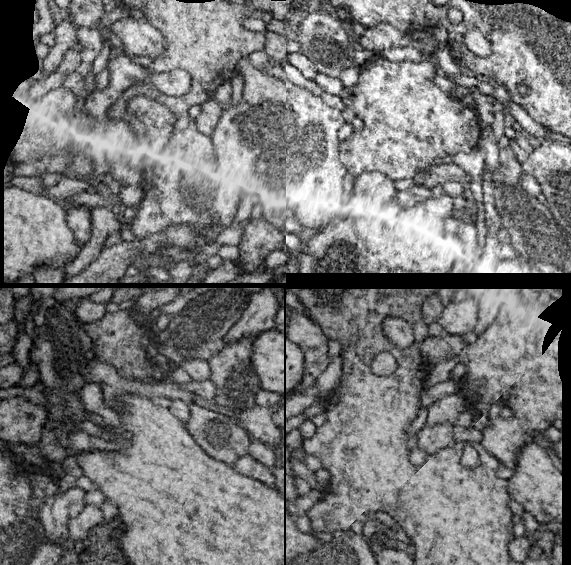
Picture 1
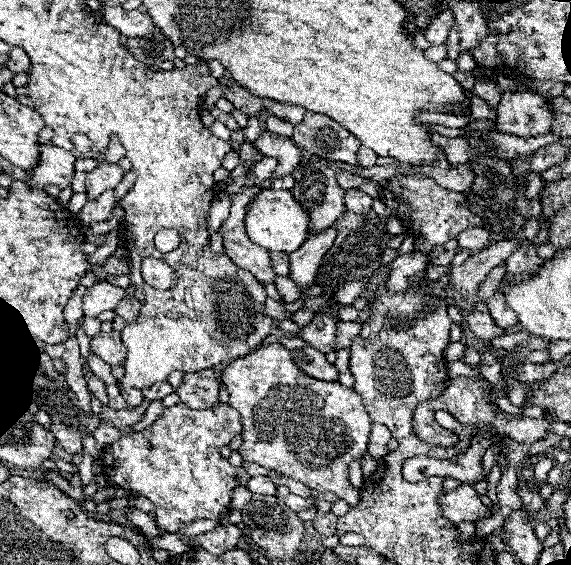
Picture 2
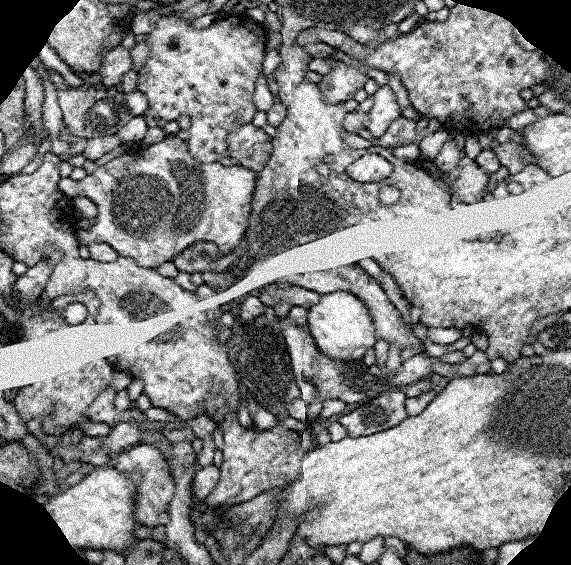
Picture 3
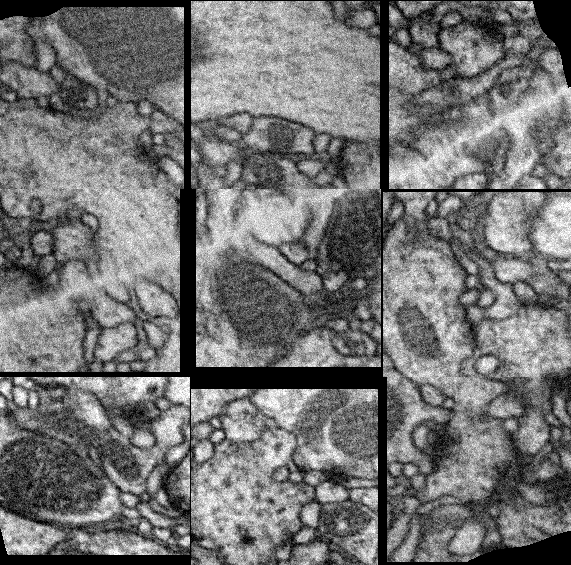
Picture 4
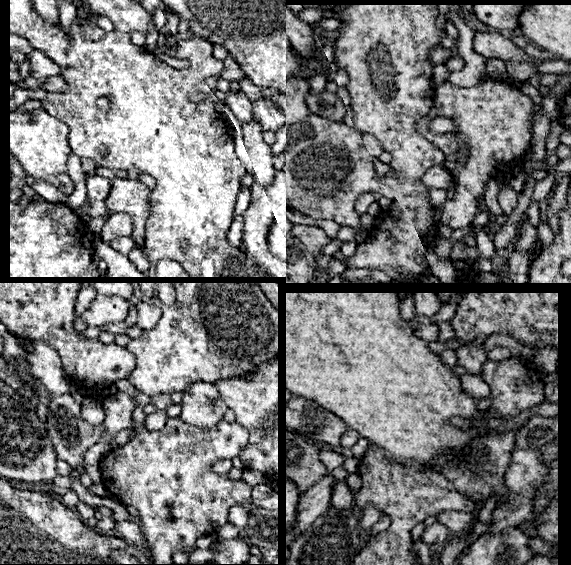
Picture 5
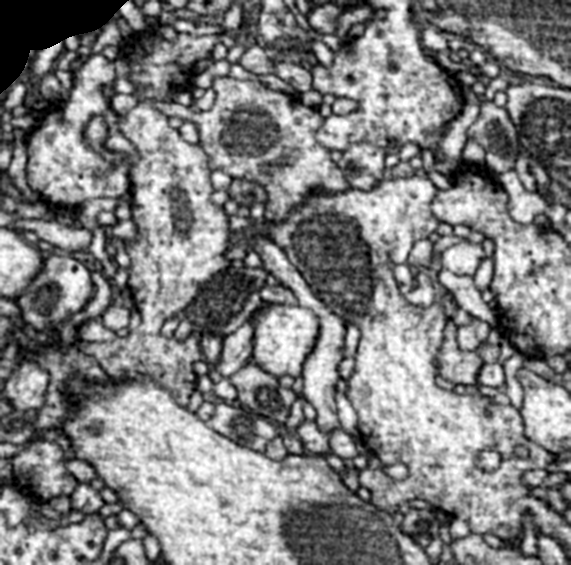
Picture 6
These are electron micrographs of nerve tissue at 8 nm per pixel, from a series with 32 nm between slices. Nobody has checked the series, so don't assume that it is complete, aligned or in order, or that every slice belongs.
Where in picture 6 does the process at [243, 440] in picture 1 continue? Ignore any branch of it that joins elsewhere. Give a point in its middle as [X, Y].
[241, 428]

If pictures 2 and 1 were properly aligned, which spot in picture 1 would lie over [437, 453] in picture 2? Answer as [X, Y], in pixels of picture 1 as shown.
[153, 94]

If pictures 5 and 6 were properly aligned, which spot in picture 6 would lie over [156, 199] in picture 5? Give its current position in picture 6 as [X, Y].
[434, 365]

